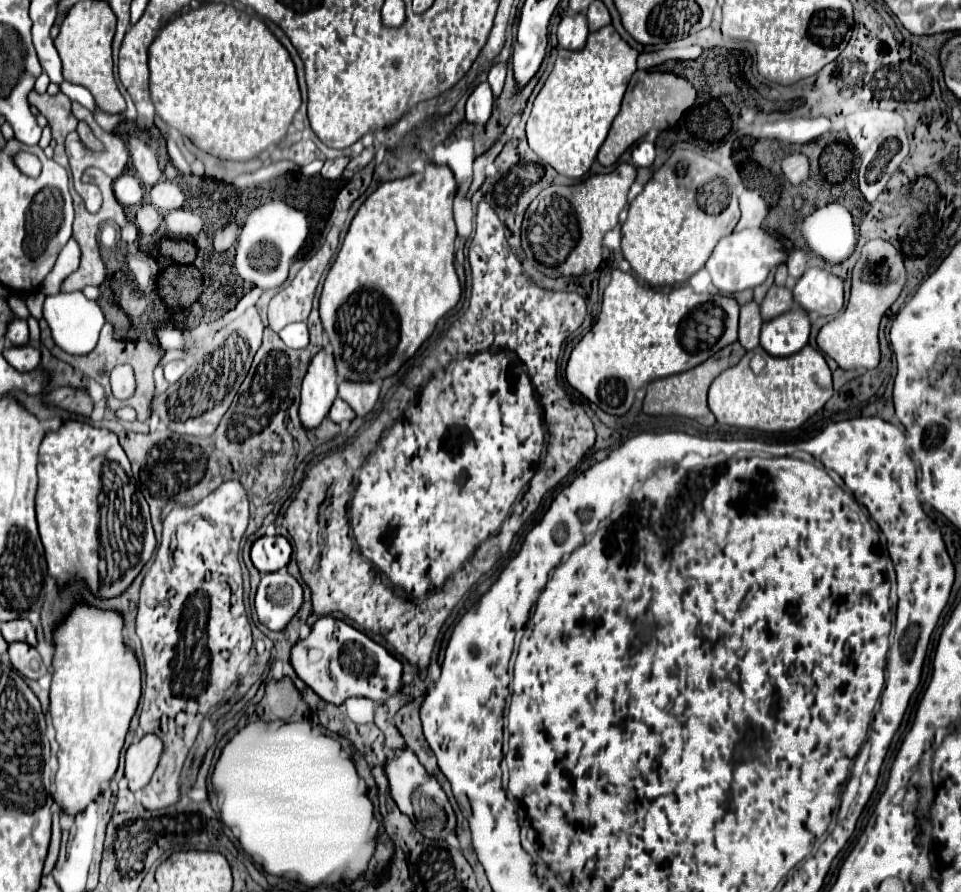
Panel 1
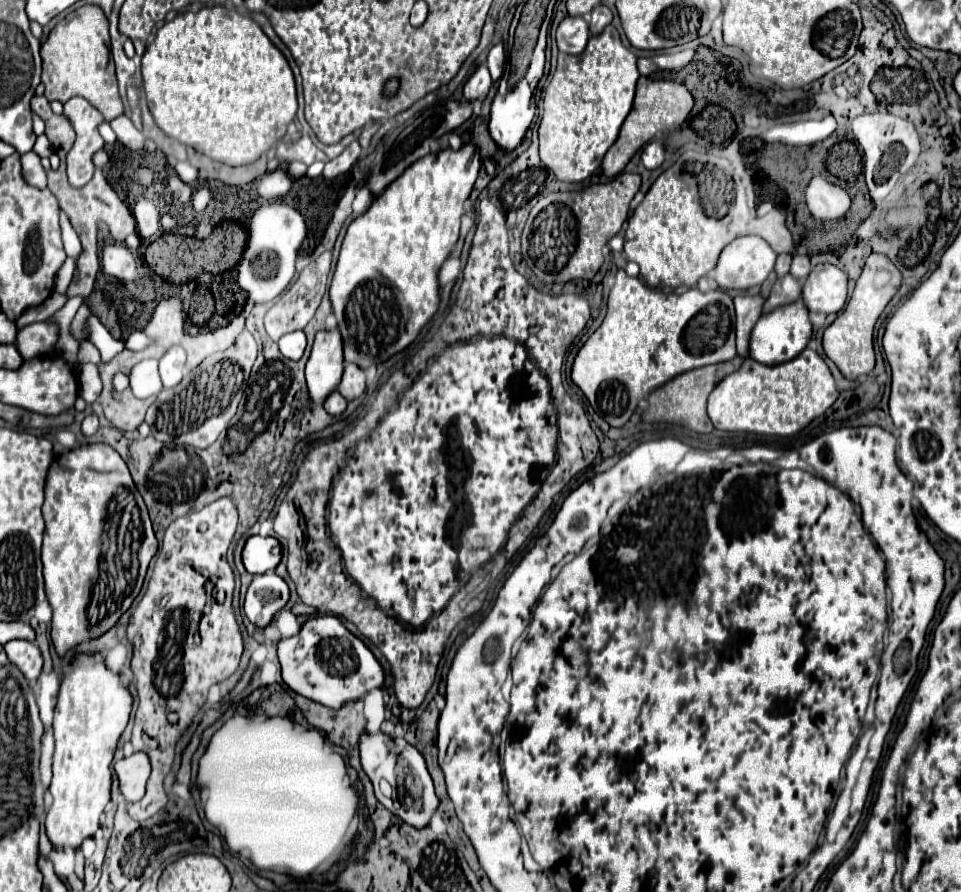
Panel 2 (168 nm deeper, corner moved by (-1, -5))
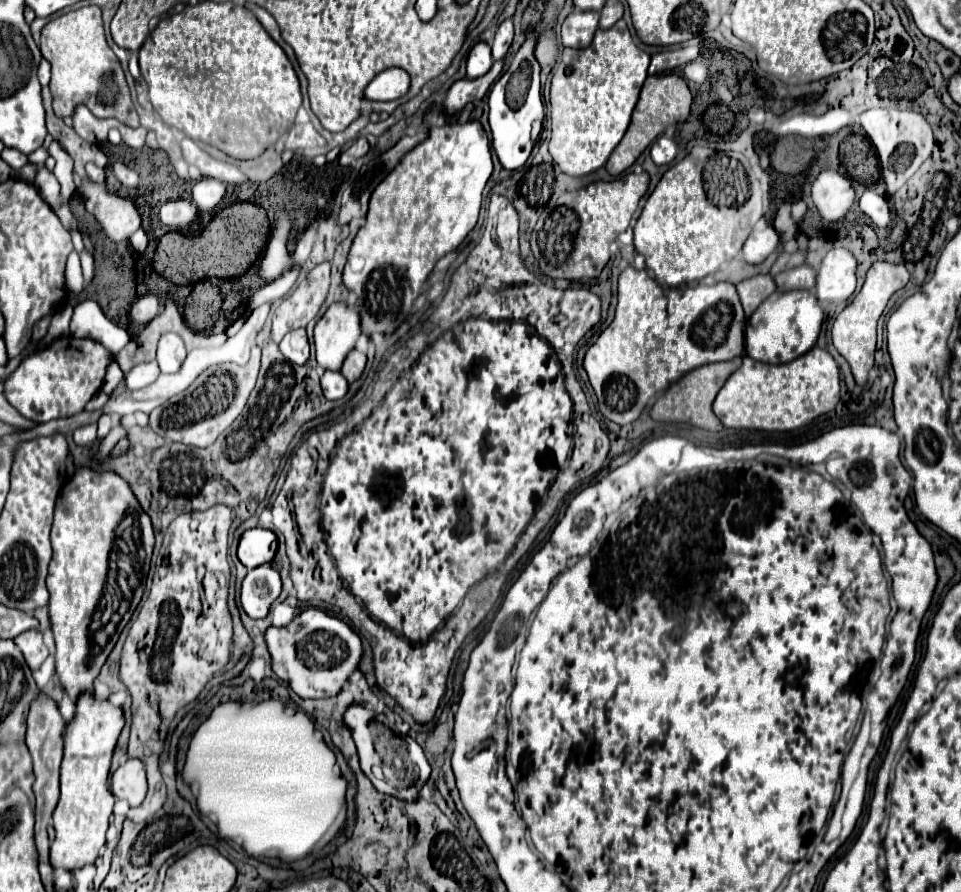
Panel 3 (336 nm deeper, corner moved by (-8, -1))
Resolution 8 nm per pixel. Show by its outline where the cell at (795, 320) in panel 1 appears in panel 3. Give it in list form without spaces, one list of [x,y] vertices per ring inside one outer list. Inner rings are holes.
[[[790,290],[784,294],[774,292],[746,324],[746,356],[766,364],[792,362],[816,344],[822,320],[822,308],[810,290]]]

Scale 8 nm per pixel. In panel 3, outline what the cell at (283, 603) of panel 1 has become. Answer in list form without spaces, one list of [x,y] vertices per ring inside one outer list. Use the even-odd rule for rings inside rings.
[[[262,564],[254,570],[248,570],[244,582],[240,600],[250,618],[266,618],[270,612],[270,606],[282,592],[282,580],[280,574],[270,566]]]

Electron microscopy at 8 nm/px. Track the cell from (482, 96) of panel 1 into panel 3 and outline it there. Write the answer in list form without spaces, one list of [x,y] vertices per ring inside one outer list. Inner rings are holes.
[[[480,42],[476,44],[472,50],[470,50],[470,56],[468,56],[468,78],[480,78],[482,74],[486,74],[492,66],[492,54],[490,54],[490,46],[486,42]]]

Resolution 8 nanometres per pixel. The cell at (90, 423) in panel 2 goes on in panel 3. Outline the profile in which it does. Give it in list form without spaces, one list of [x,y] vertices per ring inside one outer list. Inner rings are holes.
[[[86,424],[74,430],[74,442],[78,446],[90,446],[96,440],[96,424]]]

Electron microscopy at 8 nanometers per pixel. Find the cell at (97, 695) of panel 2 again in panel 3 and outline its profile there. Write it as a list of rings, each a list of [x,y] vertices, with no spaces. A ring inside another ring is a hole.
[[[82,692],[76,700],[76,714],[64,730],[64,760],[60,770],[60,802],[54,810],[56,840],[50,846],[50,862],[54,868],[76,870],[92,864],[100,848],[106,844],[106,830],[114,806],[108,774],[114,748],[124,728],[124,710],[110,700],[96,700],[92,692]]]

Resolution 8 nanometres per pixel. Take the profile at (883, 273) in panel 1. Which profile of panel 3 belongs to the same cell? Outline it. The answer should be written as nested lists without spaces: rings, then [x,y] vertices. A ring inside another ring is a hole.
[[[878,260],[870,266],[866,274],[866,282],[862,290],[854,296],[854,300],[838,314],[838,318],[832,324],[832,344],[836,350],[846,358],[846,362],[852,368],[852,374],[856,378],[856,384],[864,384],[868,378],[868,370],[874,366],[874,352],[876,352],[876,322],[882,316],[890,296],[904,288],[908,282],[908,270],[902,264],[892,264]]]

